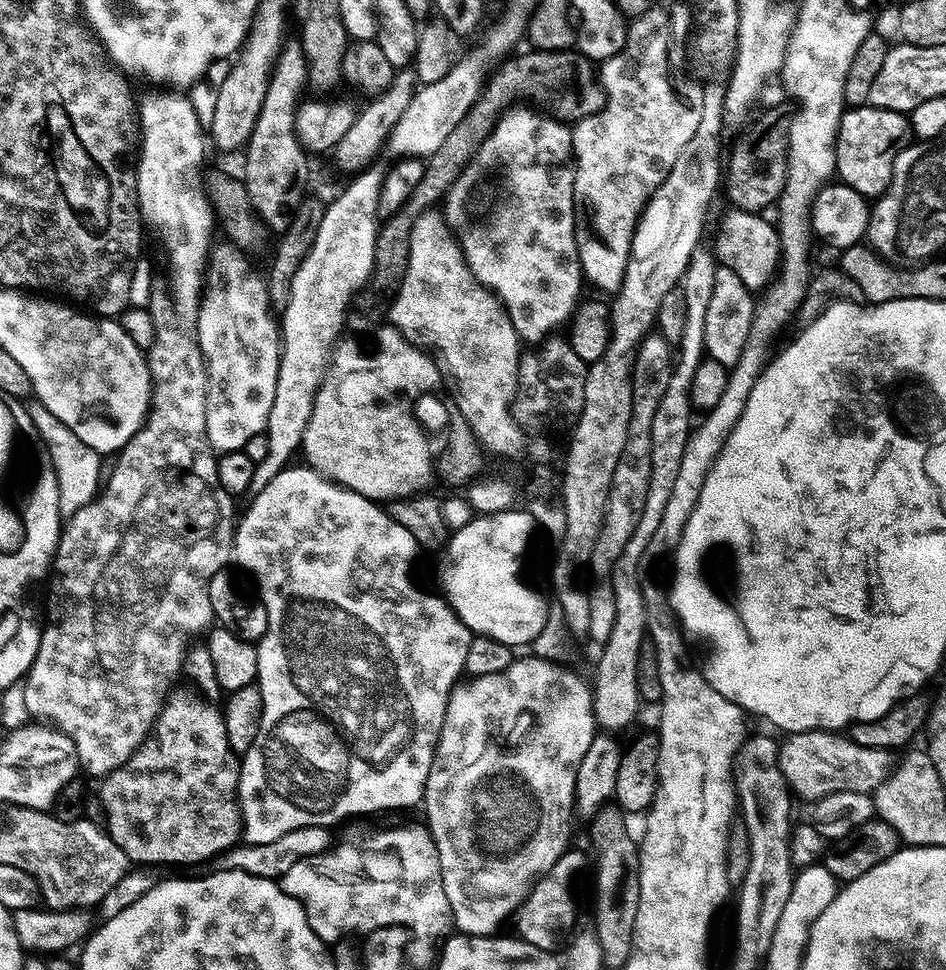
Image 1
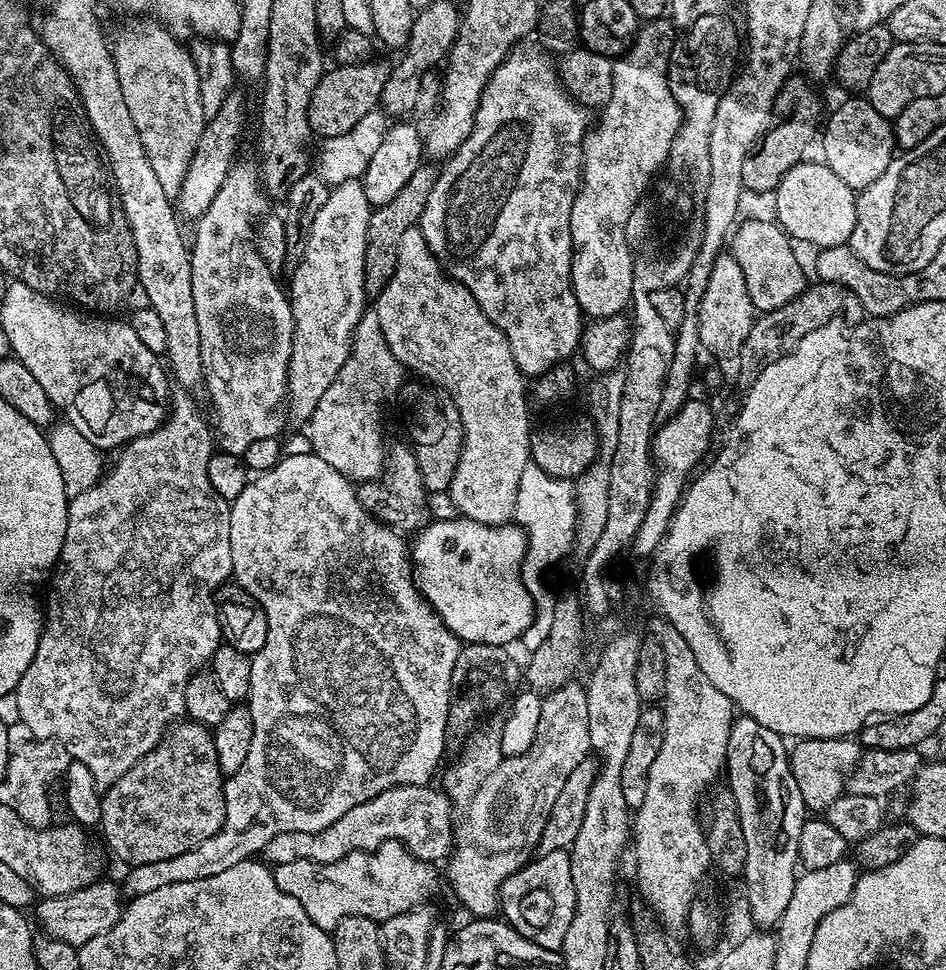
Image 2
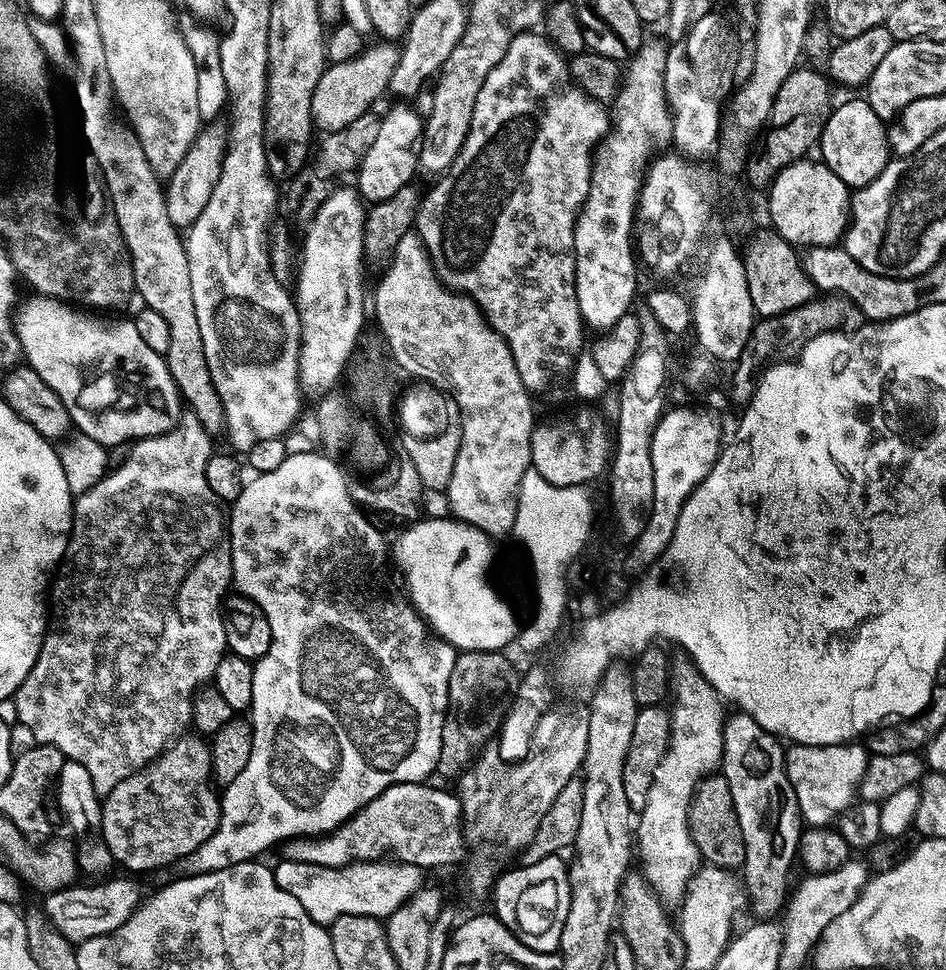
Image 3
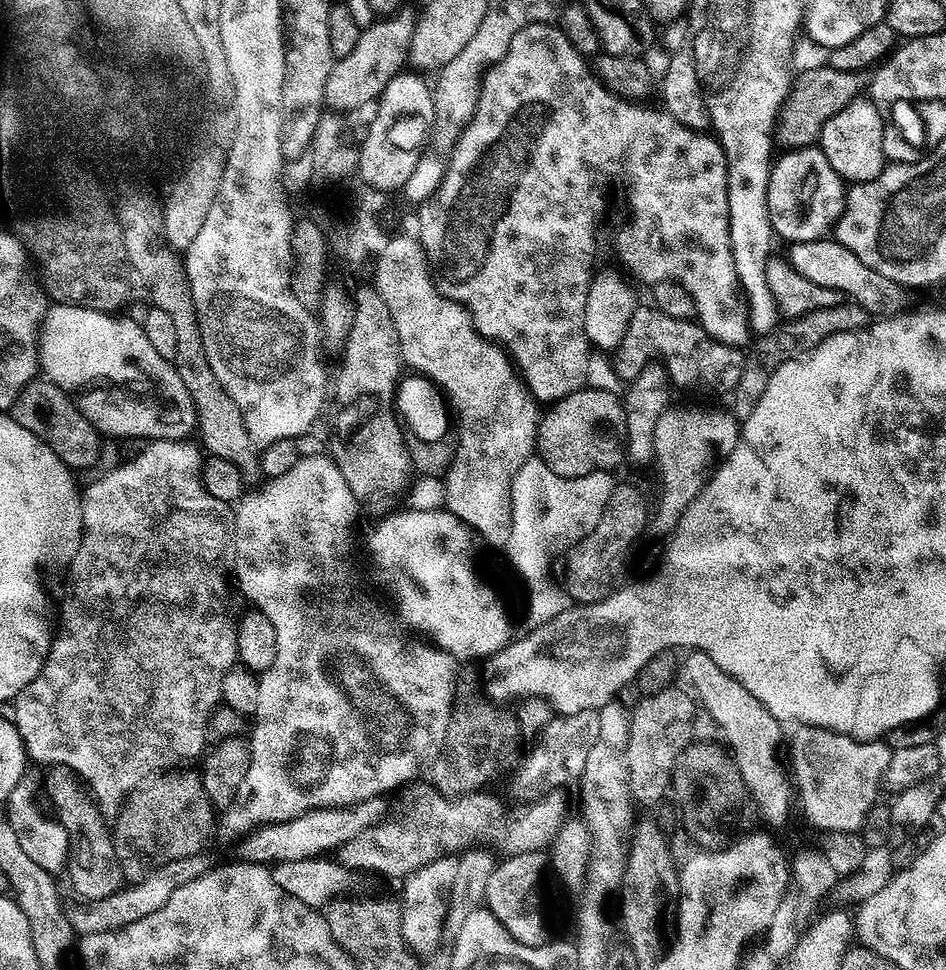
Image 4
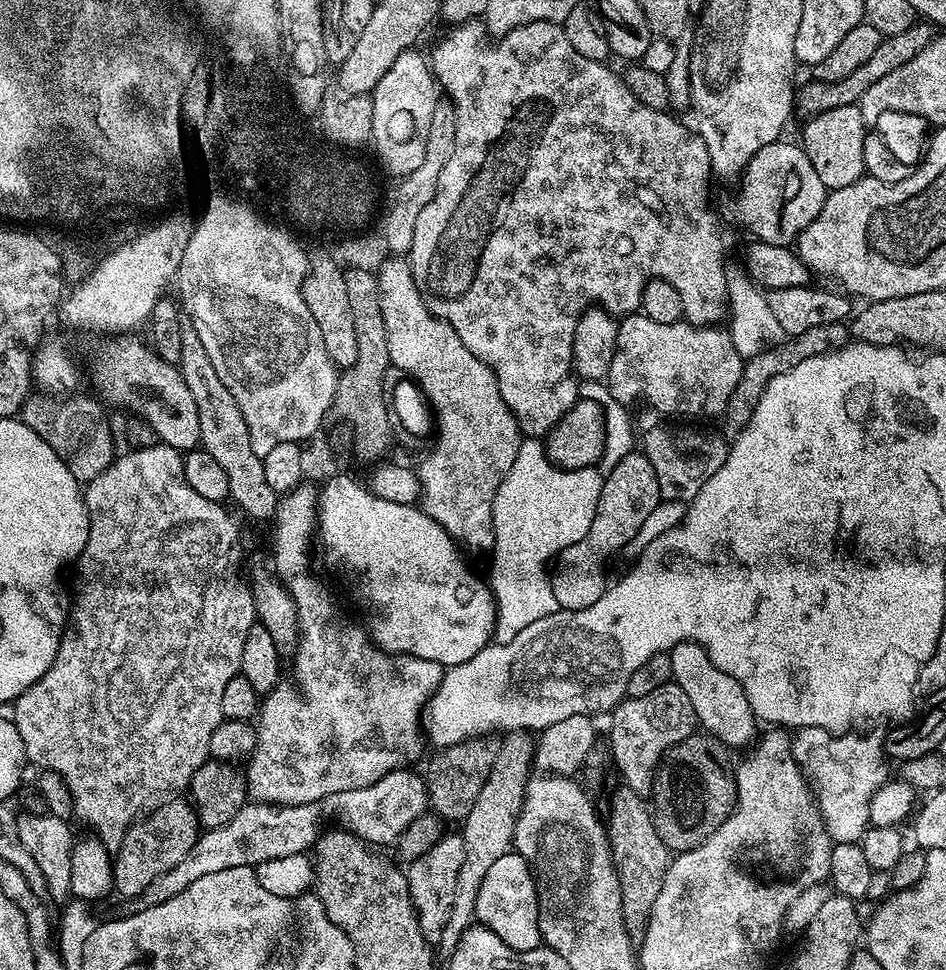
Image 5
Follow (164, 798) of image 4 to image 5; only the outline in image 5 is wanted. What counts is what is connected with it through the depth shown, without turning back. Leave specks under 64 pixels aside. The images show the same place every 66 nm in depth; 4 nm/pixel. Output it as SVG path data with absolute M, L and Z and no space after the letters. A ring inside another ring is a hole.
M169 798L159 808L143 815L135 824L128 827L119 848L114 852L113 878L115 891L124 896L143 897L147 888L156 878L174 870L182 858L186 858L190 846L199 838L202 831L196 809L184 798Z

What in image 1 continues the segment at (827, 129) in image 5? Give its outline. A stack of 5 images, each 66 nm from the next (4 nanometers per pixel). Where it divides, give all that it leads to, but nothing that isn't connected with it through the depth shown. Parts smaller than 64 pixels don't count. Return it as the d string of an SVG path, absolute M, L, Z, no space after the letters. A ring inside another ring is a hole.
M871 106L849 107L836 134L835 175L866 198L881 196L888 188L898 154L909 143L910 120L905 113Z

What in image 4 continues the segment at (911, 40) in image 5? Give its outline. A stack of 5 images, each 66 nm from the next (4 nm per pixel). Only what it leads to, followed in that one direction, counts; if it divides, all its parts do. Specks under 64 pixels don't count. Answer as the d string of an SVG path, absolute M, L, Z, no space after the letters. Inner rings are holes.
M831 66L825 68L808 68L805 72L796 72L792 86L788 89L788 97L784 99L784 107L776 118L774 140L781 149L807 148L815 145L820 137L820 128L838 110L845 108L849 102L857 99L860 92L869 87L870 76L867 71L847 72Z

